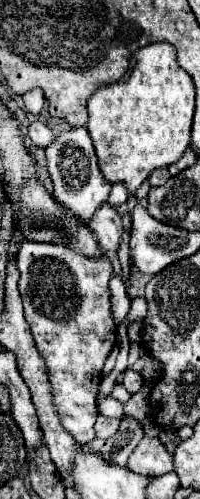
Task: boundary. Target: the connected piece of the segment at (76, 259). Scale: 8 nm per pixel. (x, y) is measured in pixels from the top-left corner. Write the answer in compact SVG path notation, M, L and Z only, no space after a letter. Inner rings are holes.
M23 242L17 254L17 262L21 272L19 292L23 296L25 318L31 326L37 350L47 364L49 382L53 386L55 408L61 416L63 428L69 434L73 434L81 444L85 444L91 438L95 438L95 428L93 428L97 420L95 396L99 390L101 368L117 340L117 326L111 318L111 290L109 290L109 280L113 278L113 266L107 254L89 258L59 244L39 244L39 242Z

